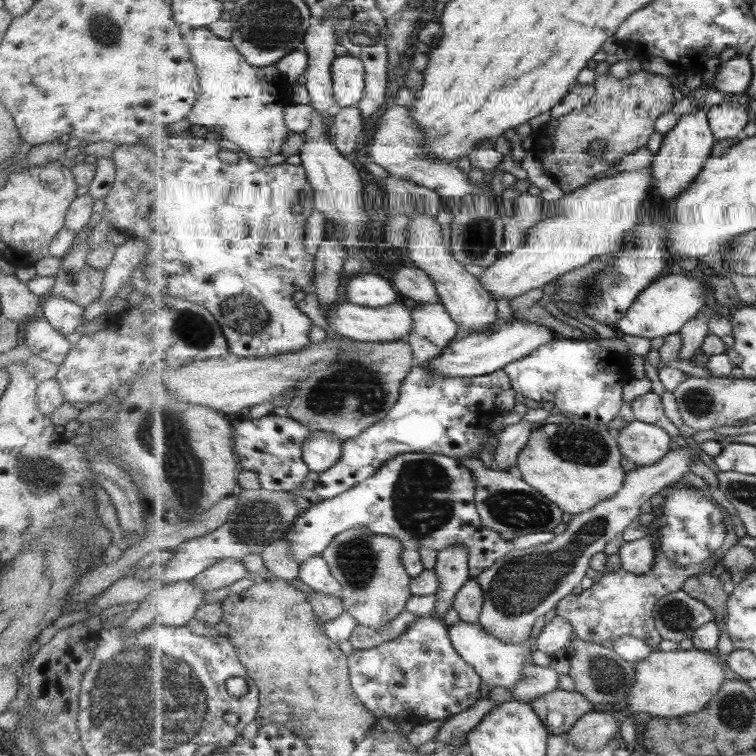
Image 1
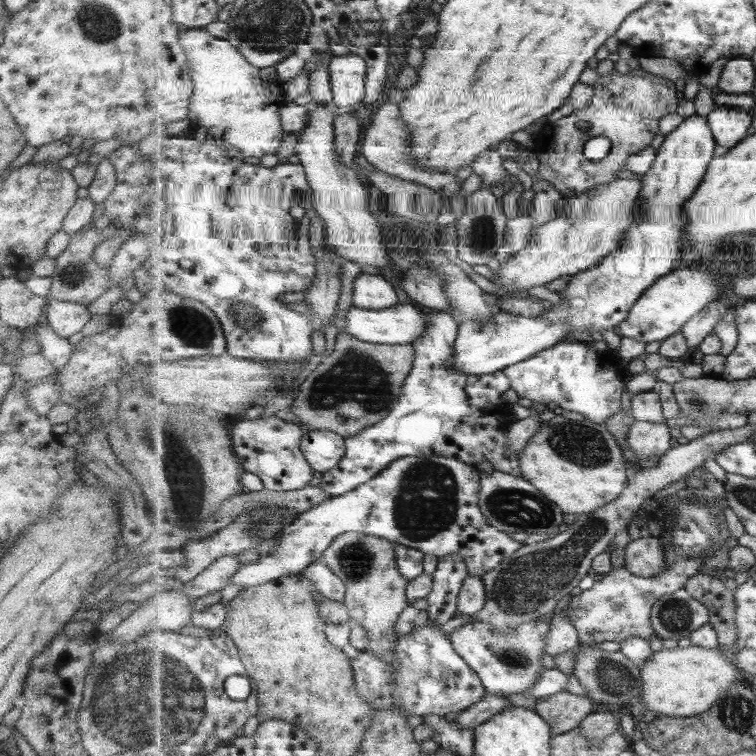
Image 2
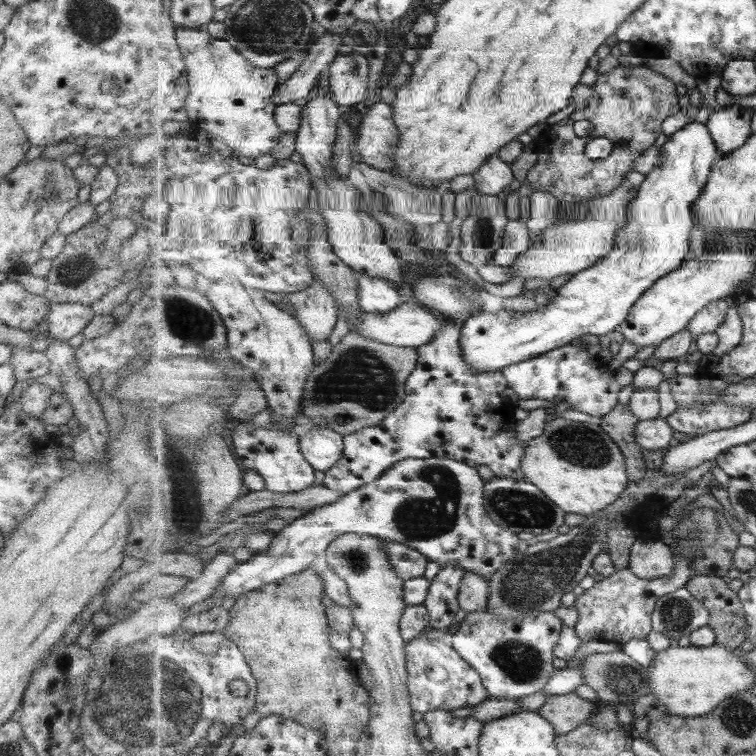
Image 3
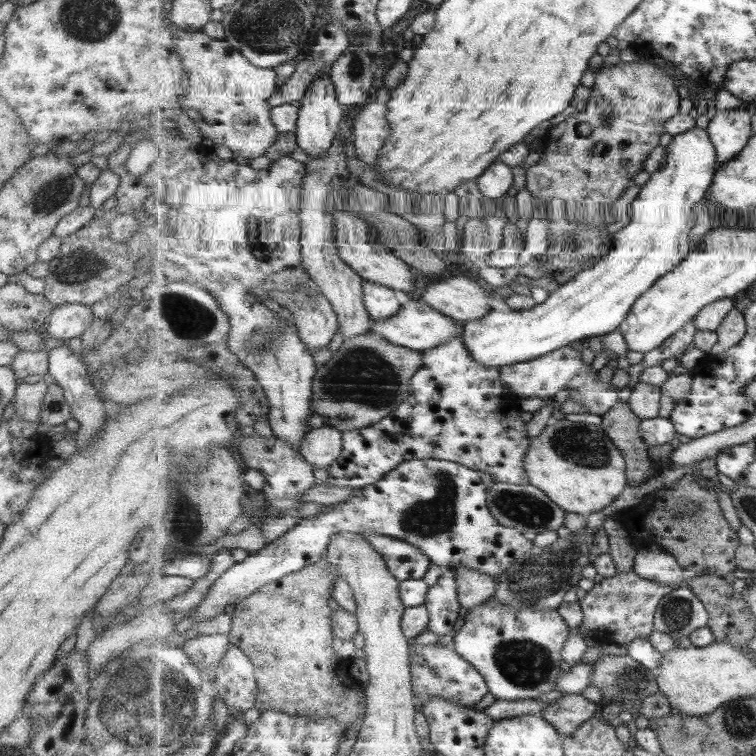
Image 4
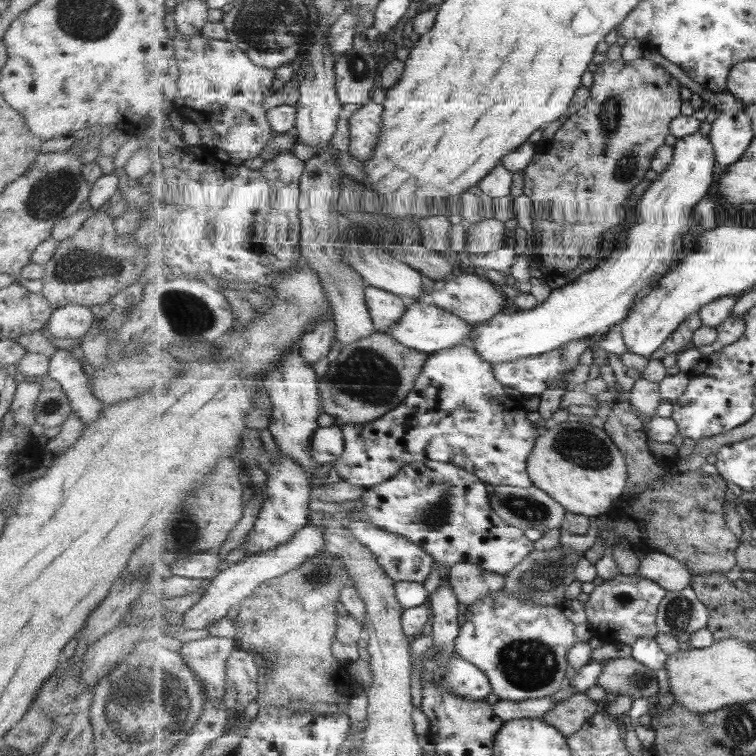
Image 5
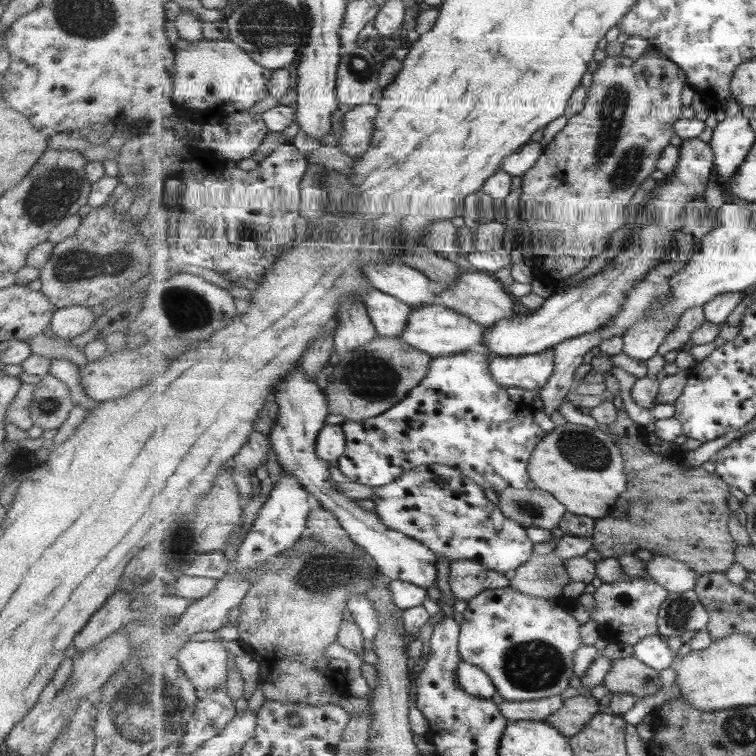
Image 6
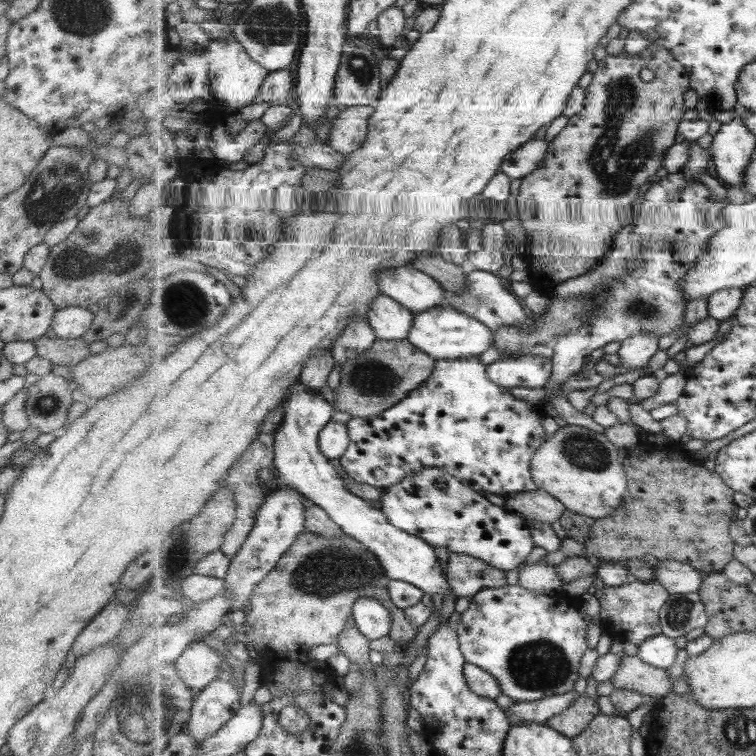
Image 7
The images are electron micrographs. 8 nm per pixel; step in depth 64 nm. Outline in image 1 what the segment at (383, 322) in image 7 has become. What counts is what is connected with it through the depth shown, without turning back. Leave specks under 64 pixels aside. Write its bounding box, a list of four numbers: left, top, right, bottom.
[345,274,399,307]

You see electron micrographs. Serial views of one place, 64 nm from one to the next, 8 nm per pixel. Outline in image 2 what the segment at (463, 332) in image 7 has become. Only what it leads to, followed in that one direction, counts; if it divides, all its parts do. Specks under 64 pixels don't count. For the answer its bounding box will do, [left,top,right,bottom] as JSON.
[343,303,425,344]

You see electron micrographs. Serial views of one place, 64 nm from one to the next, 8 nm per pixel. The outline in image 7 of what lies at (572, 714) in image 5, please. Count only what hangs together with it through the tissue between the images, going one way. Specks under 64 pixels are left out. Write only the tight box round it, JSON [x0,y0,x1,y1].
[545,694,605,739]

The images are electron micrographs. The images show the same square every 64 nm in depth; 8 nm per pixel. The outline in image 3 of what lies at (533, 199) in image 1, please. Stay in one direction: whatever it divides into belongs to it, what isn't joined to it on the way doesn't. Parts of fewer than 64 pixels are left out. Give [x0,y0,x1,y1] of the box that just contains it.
[493,220,531,267]

